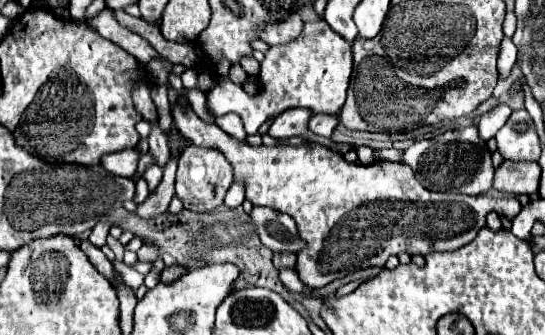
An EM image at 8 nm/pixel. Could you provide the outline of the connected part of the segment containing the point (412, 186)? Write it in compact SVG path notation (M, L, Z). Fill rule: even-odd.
M173 105L175 129L197 147L219 149L235 171L235 183L243 183L245 199L253 205L269 205L289 213L297 221L307 247L297 253L297 273L311 289L341 279L365 267L385 267L389 255L427 255L433 251L455 251L475 239L489 211L513 219L521 211L515 197L491 199L485 195L433 193L415 179L413 169L403 163L375 161L373 165L347 163L341 153L319 143L299 147L251 147L227 135L215 123L205 123L191 109L183 113Z

